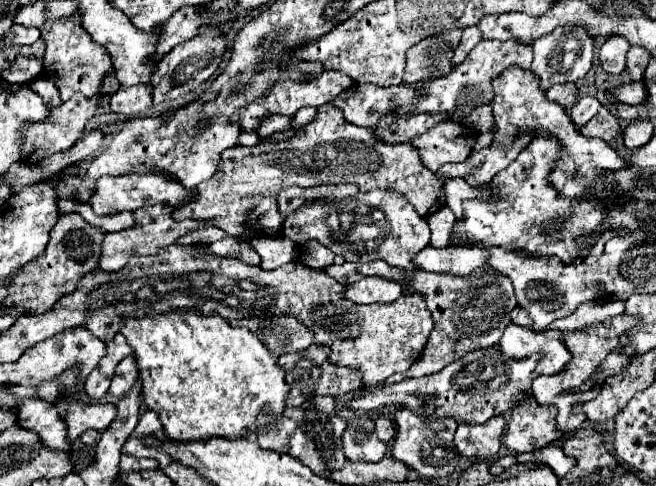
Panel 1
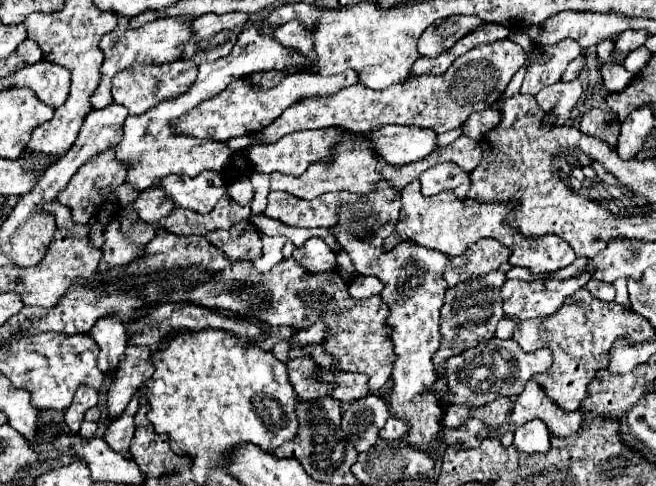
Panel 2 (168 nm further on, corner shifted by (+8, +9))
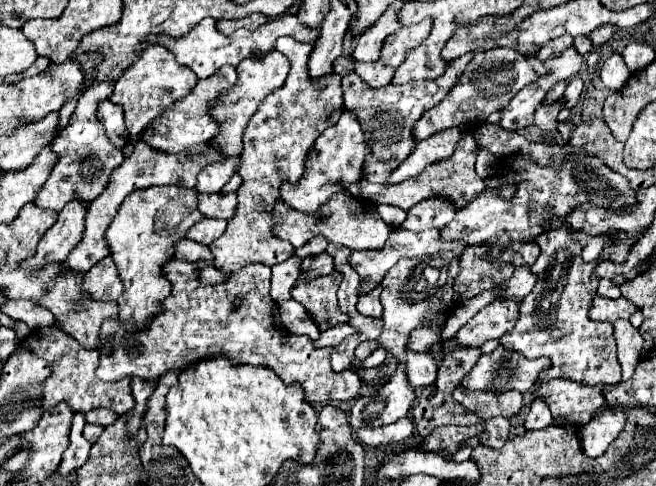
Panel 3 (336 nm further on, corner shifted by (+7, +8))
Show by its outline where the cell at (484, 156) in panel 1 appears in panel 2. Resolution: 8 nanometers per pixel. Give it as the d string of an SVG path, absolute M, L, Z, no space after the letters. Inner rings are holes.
M448 162L434 164L420 174L422 194L434 196L442 190L454 190L458 198L464 198L470 188L470 174L464 172L460 166L448 166Z

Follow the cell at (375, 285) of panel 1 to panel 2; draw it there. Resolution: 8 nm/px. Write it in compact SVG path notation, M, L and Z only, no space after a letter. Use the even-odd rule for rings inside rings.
M364 274L354 276L354 280L350 280L350 284L348 284L348 292L356 300L362 300L362 298L374 296L374 294L380 294L382 288L384 288L384 284L378 278L364 276Z

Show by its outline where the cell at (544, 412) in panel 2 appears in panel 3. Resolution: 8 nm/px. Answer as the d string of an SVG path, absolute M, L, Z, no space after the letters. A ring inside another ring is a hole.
M553 379L541 383L537 395L545 397L553 419L567 417L573 425L585 425L605 405L601 385L581 385L571 379Z

